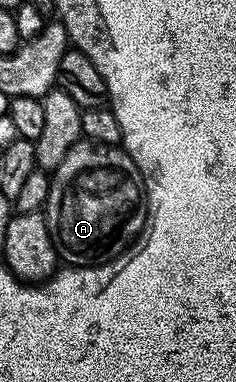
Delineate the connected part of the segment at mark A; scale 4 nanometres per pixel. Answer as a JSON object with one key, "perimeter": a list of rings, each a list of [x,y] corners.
{"perimeter":[[[81,138],[74,146],[70,146],[70,150],[66,150],[66,158],[62,158],[51,177],[52,185],[46,205],[48,233],[56,243],[59,259],[65,265],[86,268],[89,264],[109,264],[137,243],[150,219],[148,198],[142,174],[123,147]]]}

